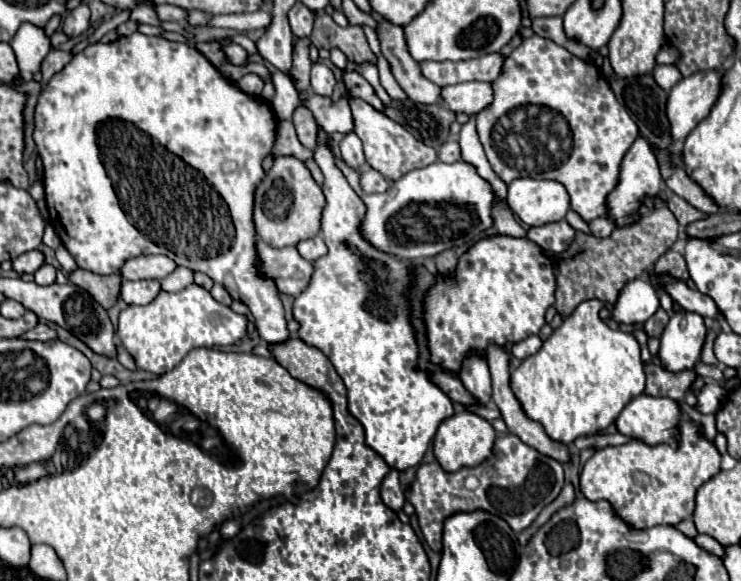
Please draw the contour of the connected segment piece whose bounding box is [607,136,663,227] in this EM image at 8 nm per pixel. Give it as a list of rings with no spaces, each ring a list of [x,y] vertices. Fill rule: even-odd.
[[[639,136],[629,151],[625,153],[623,157],[623,163],[621,163],[621,175],[619,175],[619,185],[611,191],[609,199],[607,199],[607,205],[609,205],[609,217],[621,227],[621,225],[629,225],[633,221],[637,221],[639,217],[633,215],[635,209],[641,205],[641,199],[645,195],[651,195],[655,197],[659,191],[661,191],[661,173],[659,173],[659,163],[657,163],[657,157],[655,153],[651,151],[651,147],[648,141]]]

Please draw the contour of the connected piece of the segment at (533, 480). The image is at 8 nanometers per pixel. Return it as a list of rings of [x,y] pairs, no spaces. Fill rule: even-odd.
[[[507,433],[505,437],[495,439],[491,457],[475,467],[461,467],[459,471],[449,473],[437,461],[423,463],[405,495],[407,501],[411,501],[415,507],[419,527],[427,545],[439,553],[443,519],[449,517],[451,513],[485,509],[493,515],[503,517],[513,531],[523,531],[535,521],[539,511],[559,495],[563,483],[565,475],[563,465],[559,461],[541,455],[539,451],[519,441],[519,437],[515,437],[513,433]],[[469,475],[475,475],[479,479],[479,487],[475,491],[469,491],[463,485],[463,479]]]

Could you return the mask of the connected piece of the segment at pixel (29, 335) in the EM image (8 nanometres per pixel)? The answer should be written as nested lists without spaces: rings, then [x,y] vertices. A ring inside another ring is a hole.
[[[39,323],[39,325],[37,325],[37,327],[33,327],[31,331],[23,333],[19,339],[39,339],[39,341],[51,341],[51,339],[55,339],[55,331],[53,331],[49,325]]]

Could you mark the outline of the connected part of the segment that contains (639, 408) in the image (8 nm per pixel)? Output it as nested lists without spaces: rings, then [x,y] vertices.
[[[643,393],[625,405],[615,419],[615,427],[631,439],[643,439],[649,445],[669,443],[675,447],[679,419],[681,407],[673,399]]]

